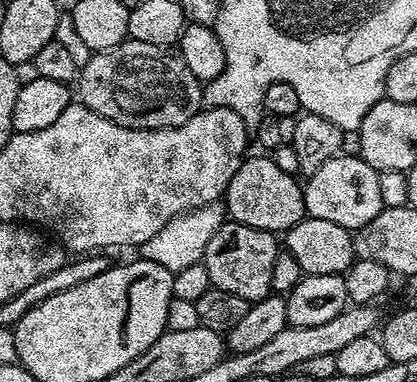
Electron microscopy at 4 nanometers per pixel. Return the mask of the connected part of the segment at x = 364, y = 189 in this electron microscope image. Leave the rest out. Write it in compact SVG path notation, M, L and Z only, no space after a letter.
M337 156L326 160L326 164L322 164L322 168L318 168L318 172L307 175L303 187L304 213L307 217L330 220L334 224L342 224L342 228L353 232L361 230L366 224L370 224L370 220L374 220L374 216L378 216L386 209L382 204L382 191L378 185L378 171L370 164L366 164L361 157L346 158Z

